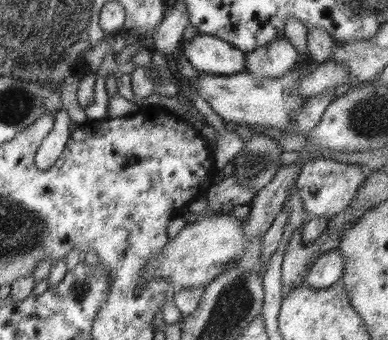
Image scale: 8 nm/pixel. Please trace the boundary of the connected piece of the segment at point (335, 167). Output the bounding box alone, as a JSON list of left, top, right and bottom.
[296,157,369,223]

